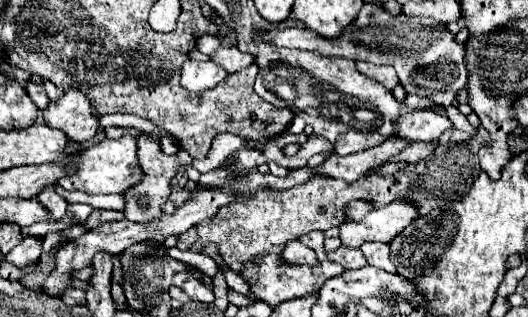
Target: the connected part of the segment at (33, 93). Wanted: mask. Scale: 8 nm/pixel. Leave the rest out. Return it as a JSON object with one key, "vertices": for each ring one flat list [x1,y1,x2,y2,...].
{"vertices":[[29,82,29,84,25,86,25,90,27,90,29,98,37,104,37,108,39,108,39,110,43,110,43,108,49,104,49,98,47,98,45,88,43,88,41,84,33,84,33,82]]}

